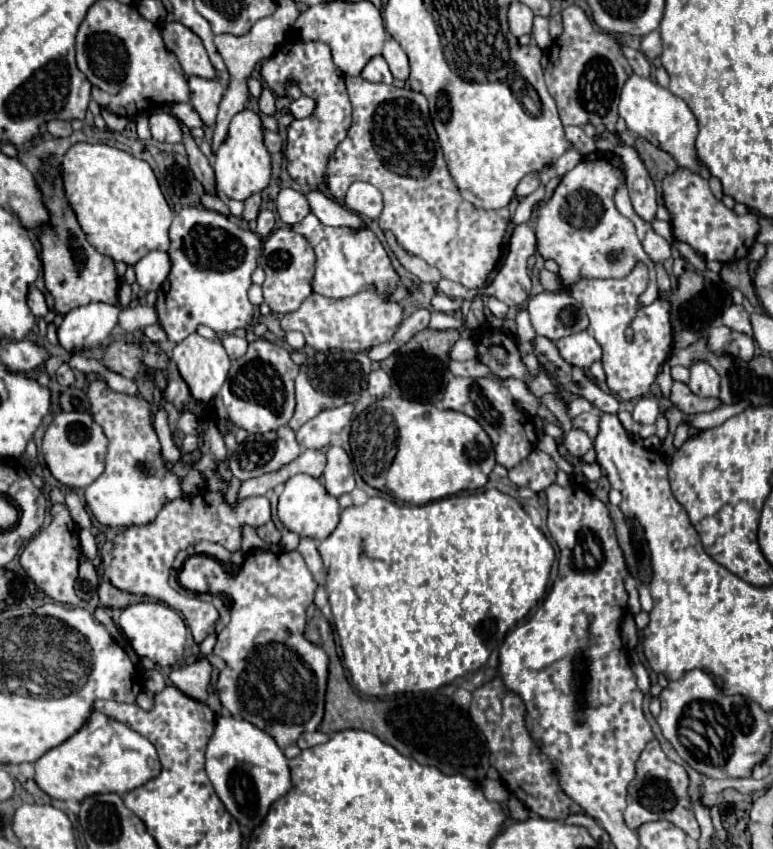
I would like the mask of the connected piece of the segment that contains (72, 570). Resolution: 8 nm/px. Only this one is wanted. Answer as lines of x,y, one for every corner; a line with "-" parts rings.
64,504
52,506
52,522
48,528
40,530
22,550
20,554
20,566
24,572
54,600
64,604
80,604
80,598
74,592
74,584
78,578
78,558
80,558
80,528
70,518
70,512

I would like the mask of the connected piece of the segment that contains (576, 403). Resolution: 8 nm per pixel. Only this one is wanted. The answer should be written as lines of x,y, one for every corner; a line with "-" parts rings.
576,398
568,404
568,416
570,418
576,418
578,414
582,412
588,412
588,410
594,410
594,406
590,402
584,402
584,398

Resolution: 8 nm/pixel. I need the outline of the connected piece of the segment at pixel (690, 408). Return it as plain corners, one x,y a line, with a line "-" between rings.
674,382
672,386
672,404
678,406
684,414
698,414
698,412
712,412
722,406
720,398
702,398
696,396
688,384
684,382

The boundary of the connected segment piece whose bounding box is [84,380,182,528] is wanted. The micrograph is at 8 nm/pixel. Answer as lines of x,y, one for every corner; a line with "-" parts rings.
102,380
90,382
88,396
92,402
90,414
108,438
108,454
104,472
84,492
86,504
102,526
120,528
148,524
156,518
164,502
182,496
178,478
164,466
160,442
152,426
150,406
142,396
134,398
114,392

